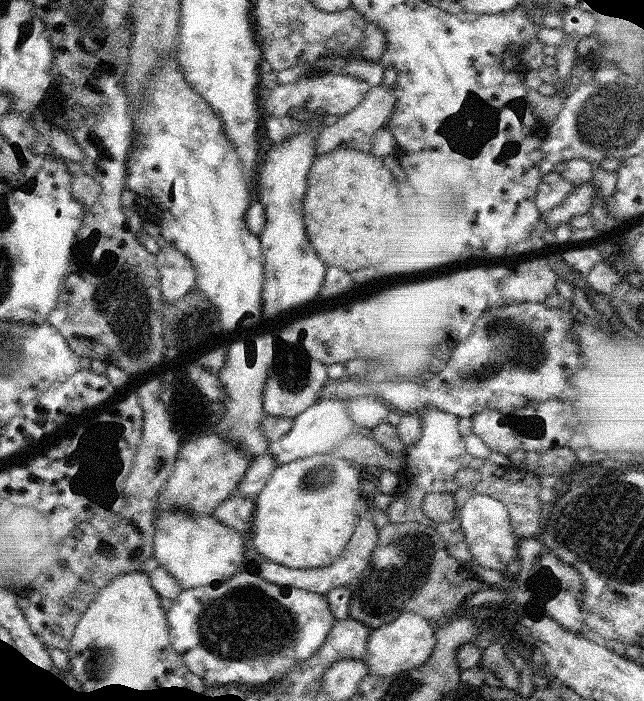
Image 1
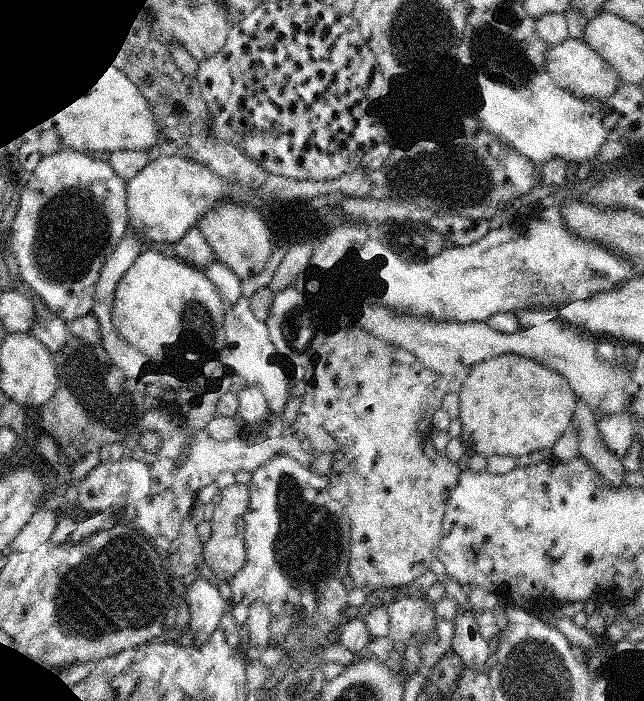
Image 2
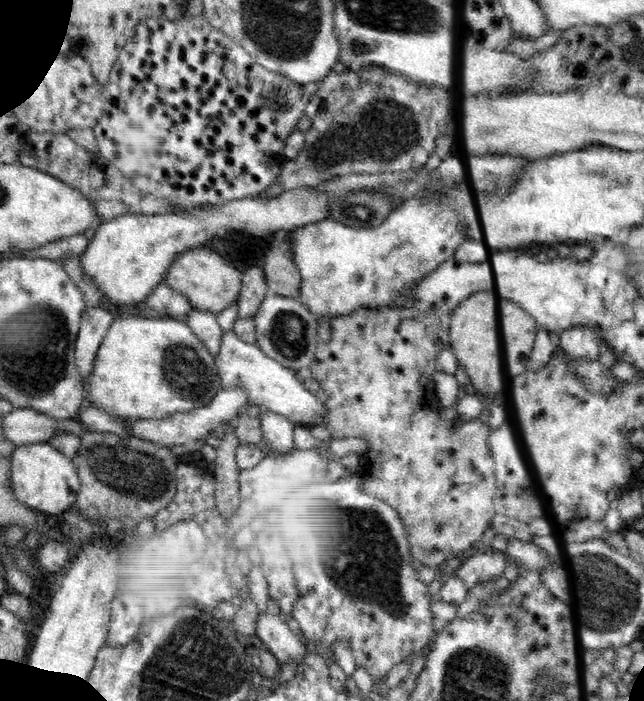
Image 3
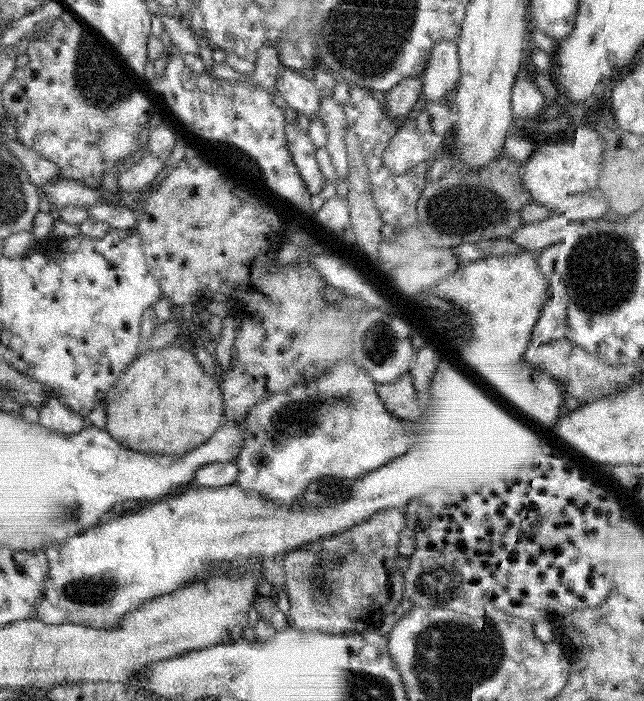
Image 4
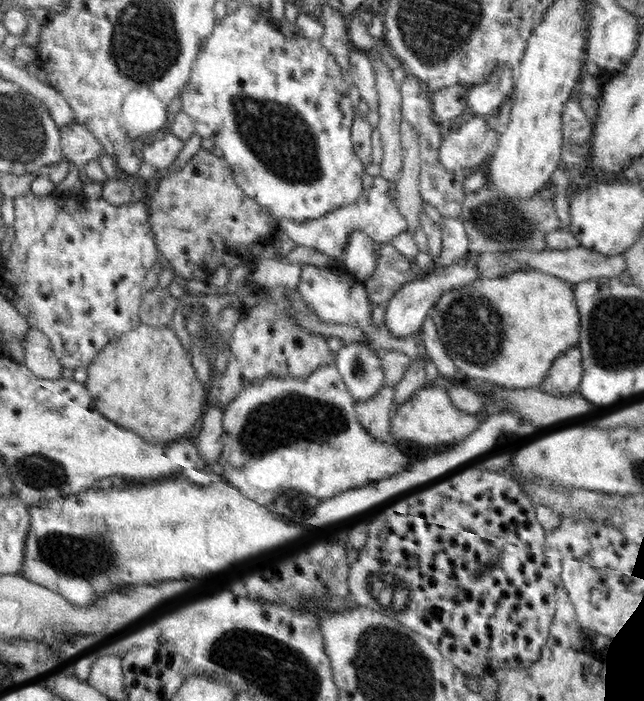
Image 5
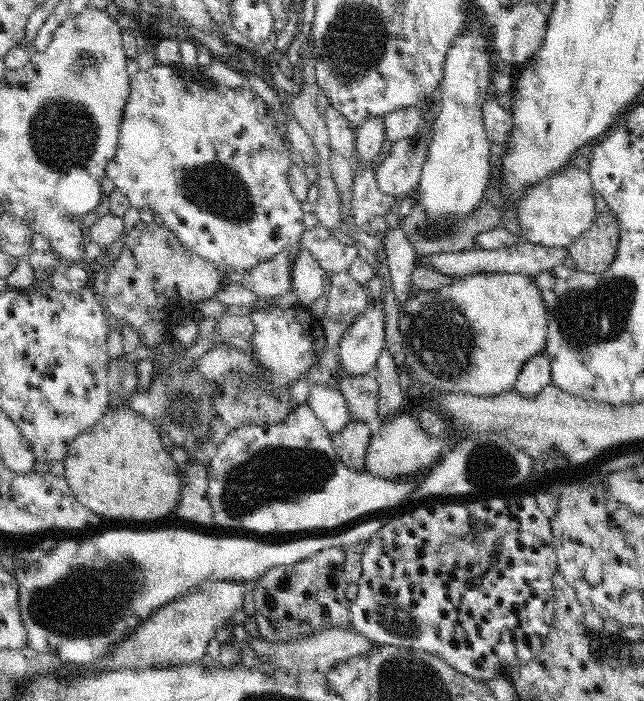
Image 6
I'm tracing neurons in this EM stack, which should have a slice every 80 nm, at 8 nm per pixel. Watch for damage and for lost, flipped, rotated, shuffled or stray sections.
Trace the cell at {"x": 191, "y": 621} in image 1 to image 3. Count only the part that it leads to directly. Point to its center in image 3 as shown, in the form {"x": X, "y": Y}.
{"x": 17, "y": 340}

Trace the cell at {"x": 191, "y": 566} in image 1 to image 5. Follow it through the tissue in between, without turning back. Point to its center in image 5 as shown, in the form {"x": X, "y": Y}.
{"x": 78, "y": 547}

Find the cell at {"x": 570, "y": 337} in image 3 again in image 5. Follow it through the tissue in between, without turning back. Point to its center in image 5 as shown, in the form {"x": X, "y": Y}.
{"x": 40, "y": 357}

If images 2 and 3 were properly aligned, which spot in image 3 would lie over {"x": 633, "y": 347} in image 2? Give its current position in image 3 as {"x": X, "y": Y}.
{"x": 566, "y": 246}

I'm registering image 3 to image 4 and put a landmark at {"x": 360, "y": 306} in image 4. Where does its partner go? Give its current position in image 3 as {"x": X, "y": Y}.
{"x": 305, "y": 376}

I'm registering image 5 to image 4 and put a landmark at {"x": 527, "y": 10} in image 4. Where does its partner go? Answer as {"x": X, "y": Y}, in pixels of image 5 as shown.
{"x": 591, "y": 42}

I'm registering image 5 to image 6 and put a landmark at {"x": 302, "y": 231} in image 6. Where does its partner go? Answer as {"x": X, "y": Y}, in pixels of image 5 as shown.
{"x": 359, "y": 193}

